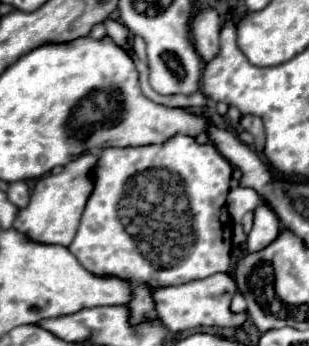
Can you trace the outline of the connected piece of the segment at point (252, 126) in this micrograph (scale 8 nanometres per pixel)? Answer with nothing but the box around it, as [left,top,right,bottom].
[240,116,266,152]

